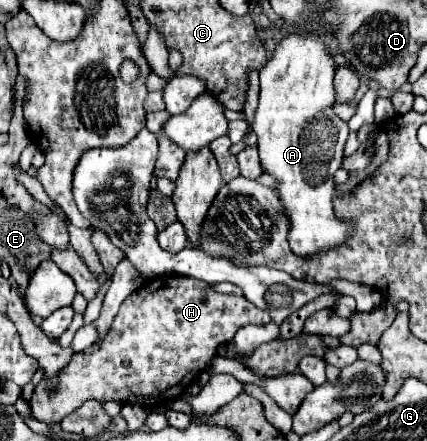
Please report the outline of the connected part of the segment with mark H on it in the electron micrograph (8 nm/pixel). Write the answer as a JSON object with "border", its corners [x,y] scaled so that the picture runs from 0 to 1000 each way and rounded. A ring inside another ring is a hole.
{"border":[[[375,628],[342,637],[328,660],[300,669],[290,692],[281,692],[276,714],[262,728],[258,751],[230,778],[206,787],[201,796],[173,800],[169,819],[131,850],[126,868],[94,864],[75,896],[75,941],[103,959],[141,959],[141,950],[159,946],[178,932],[197,909],[276,909],[286,918],[333,918],[361,923],[384,909],[384,896],[431,887],[487,828],[511,782],[539,778],[553,746],[567,737],[628,737],[632,714],[614,710],[604,696],[585,687],[571,671],[511,664],[492,655],[487,642],[436,628]]]}

